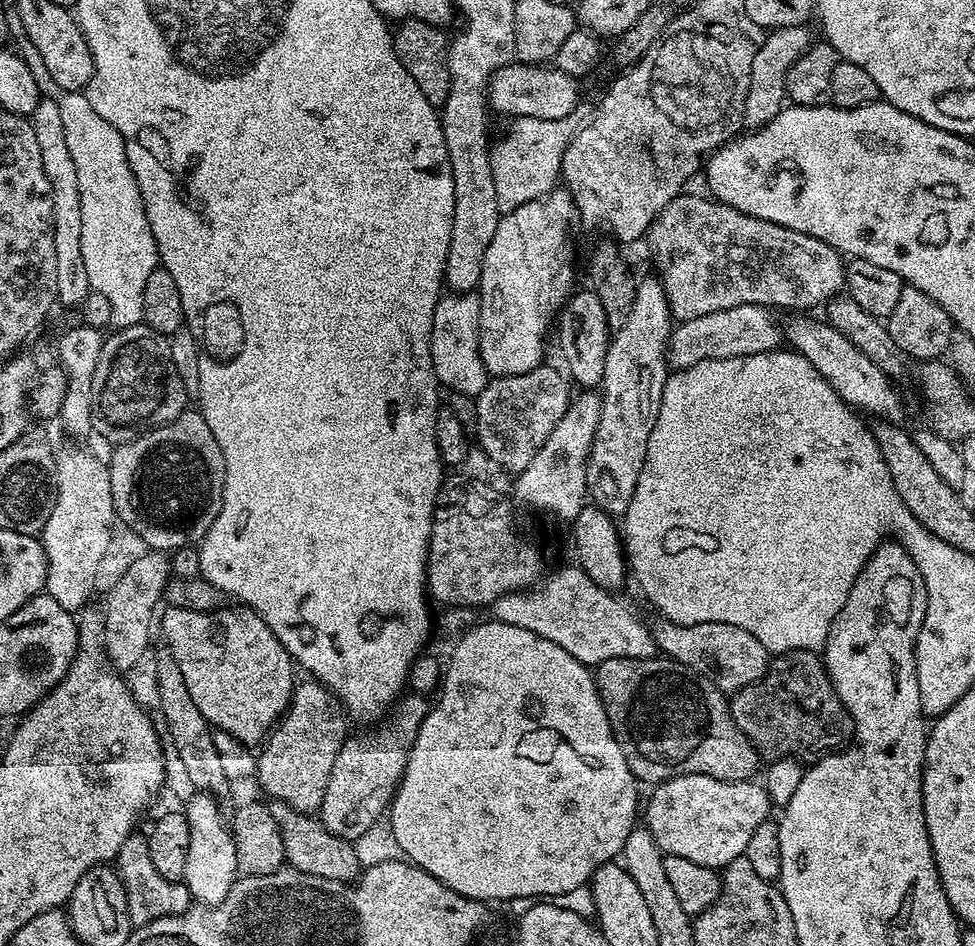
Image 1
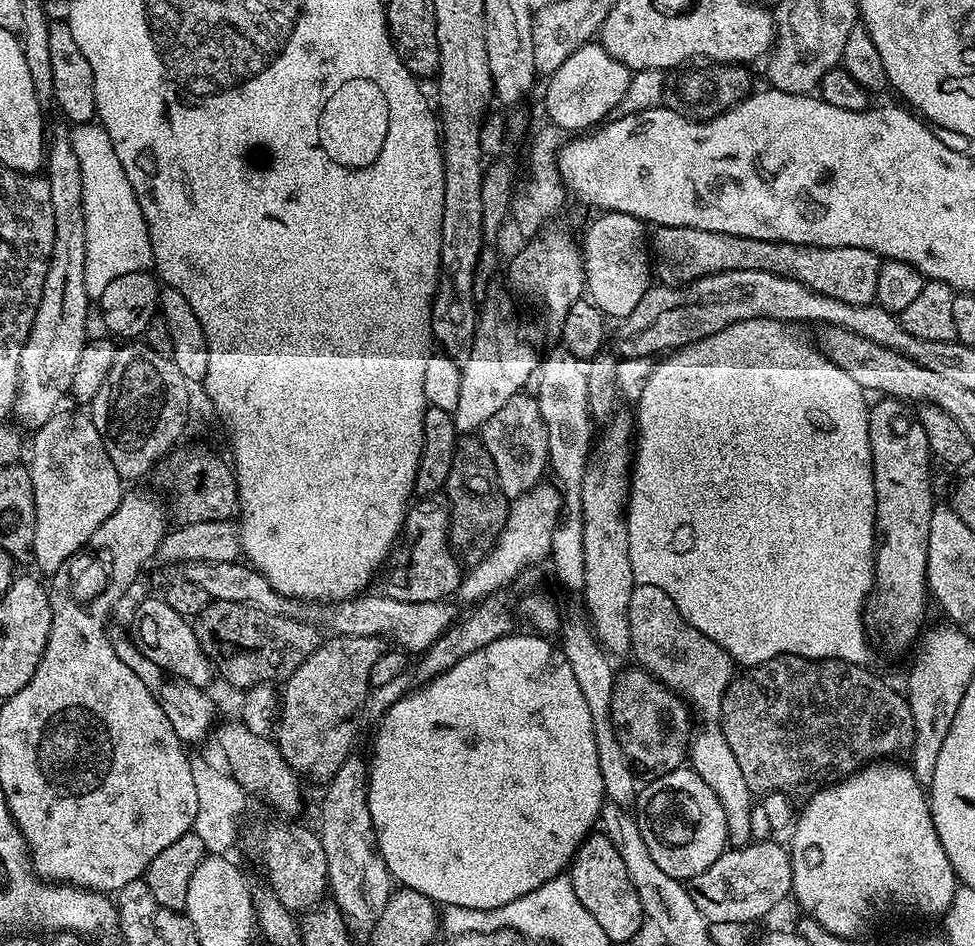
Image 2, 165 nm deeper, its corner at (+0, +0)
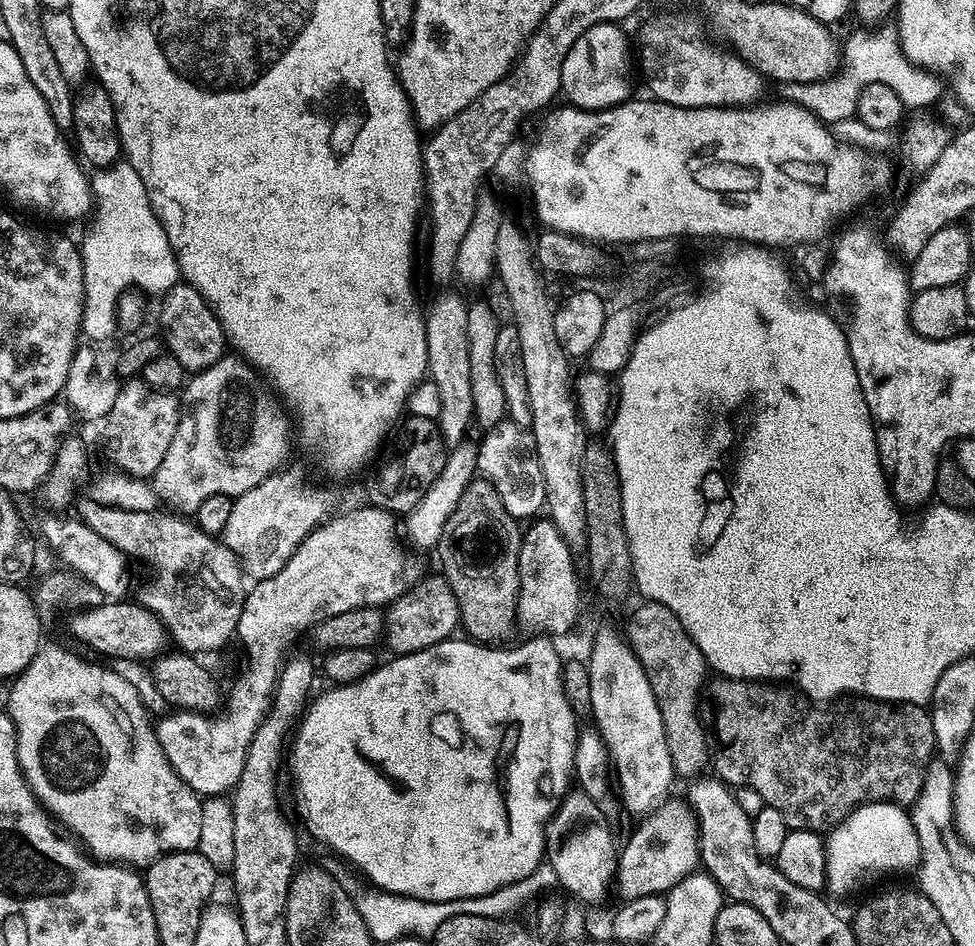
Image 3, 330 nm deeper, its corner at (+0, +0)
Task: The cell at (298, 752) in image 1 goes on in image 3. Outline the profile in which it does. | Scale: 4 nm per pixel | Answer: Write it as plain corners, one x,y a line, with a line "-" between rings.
440,574
423,577
385,611
386,640
395,655
414,653
449,639
460,624
459,606
447,580

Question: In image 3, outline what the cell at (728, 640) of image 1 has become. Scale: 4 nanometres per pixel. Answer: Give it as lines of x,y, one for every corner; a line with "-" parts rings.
644,600
640,604
630,616
626,638
642,662
658,702
673,773
688,778
707,768
710,760
708,734
699,711
700,693
708,678
705,656
669,607
656,601

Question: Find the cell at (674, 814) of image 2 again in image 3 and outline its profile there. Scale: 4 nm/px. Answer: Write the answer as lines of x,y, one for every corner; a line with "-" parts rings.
665,798
643,817
644,820
632,832
628,841
623,841
616,861
615,883
620,884
620,900
627,902
639,896
659,896
666,894
682,878
692,875
700,864
700,821
696,819
696,811
687,799
672,800

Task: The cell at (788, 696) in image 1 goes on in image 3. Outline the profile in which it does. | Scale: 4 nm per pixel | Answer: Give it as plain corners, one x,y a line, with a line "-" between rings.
717,675
707,681
702,692
702,699
699,701
699,711
702,713
703,719
710,725
711,735
713,737
716,735
716,740
720,743
720,749
717,752
715,749
710,756
711,765
716,766
717,773
715,772
715,775
733,789
749,788
750,790
758,790
758,794
762,794
765,805
778,810
778,814
782,814
782,818
786,818
789,829
801,832
823,833
825,830
831,830
837,824
841,824
853,808
858,808
862,804
887,802
901,806
911,806
922,790
922,782
926,778
928,764
934,759
934,753
937,751
934,726
931,725
931,711
927,707
919,704
897,704
887,700
875,700
873,696
852,694
847,698
837,699
834,706
825,706
823,703
813,702
803,692
784,682
735,680
729,676

